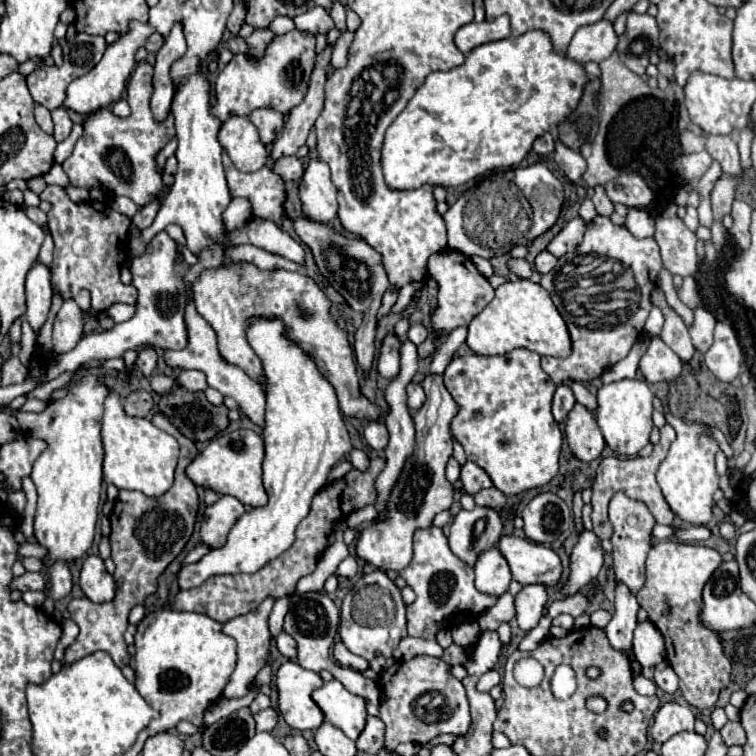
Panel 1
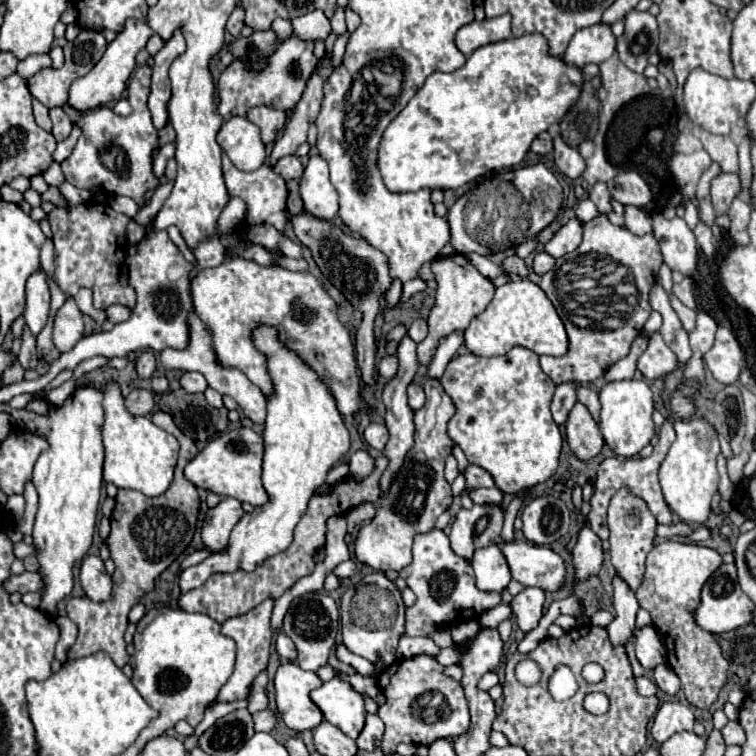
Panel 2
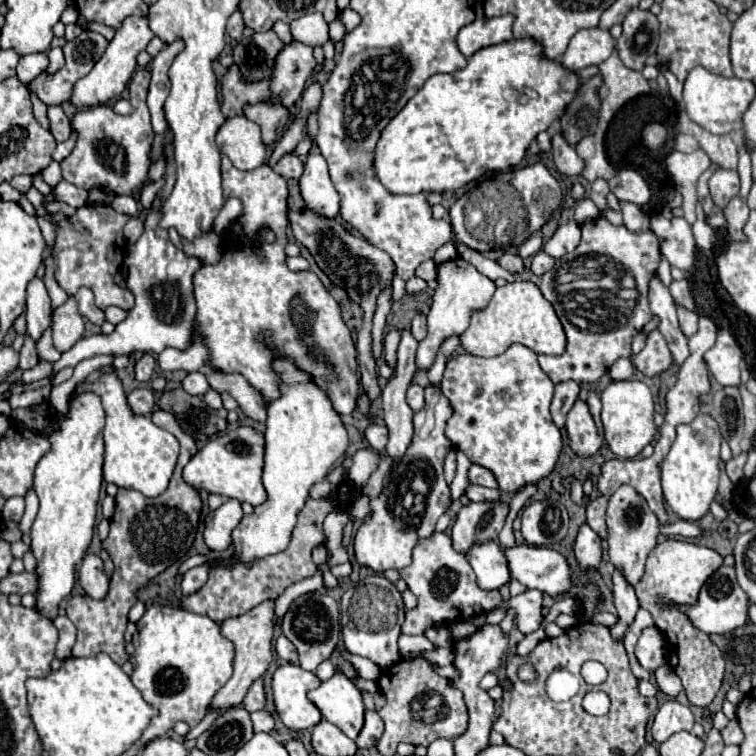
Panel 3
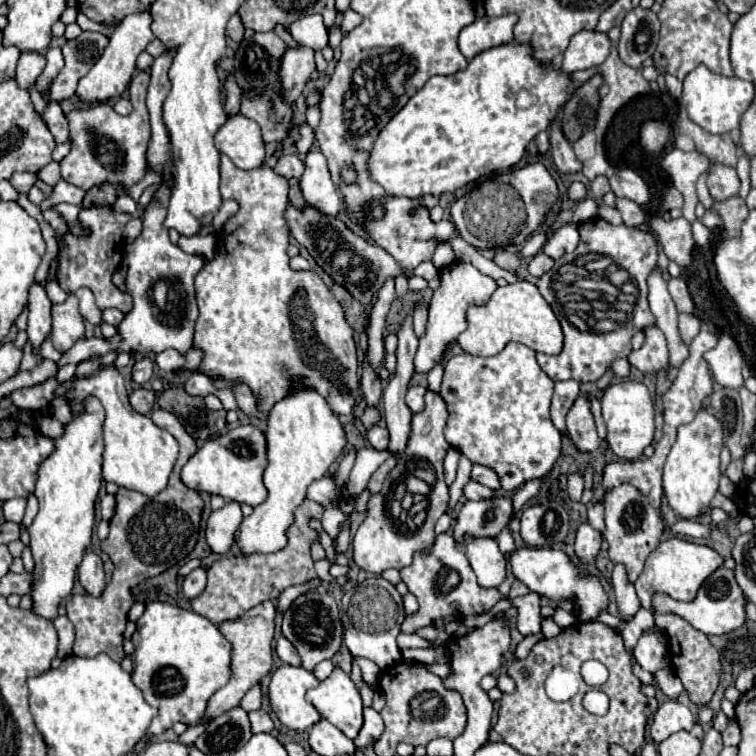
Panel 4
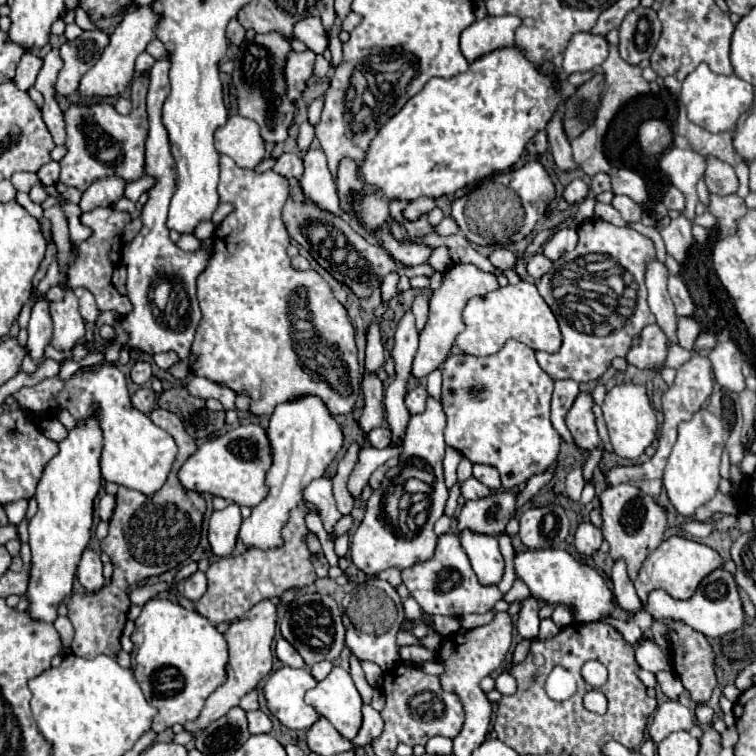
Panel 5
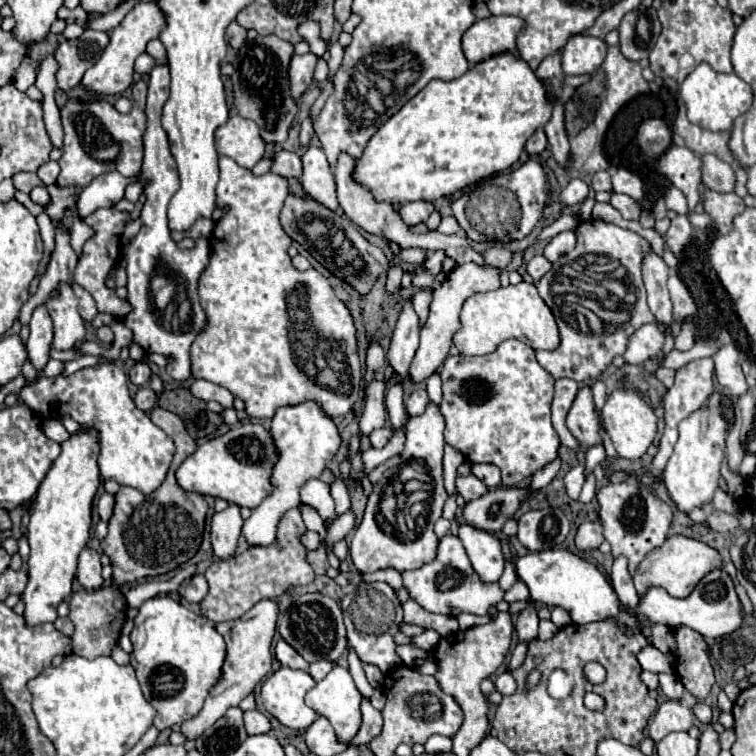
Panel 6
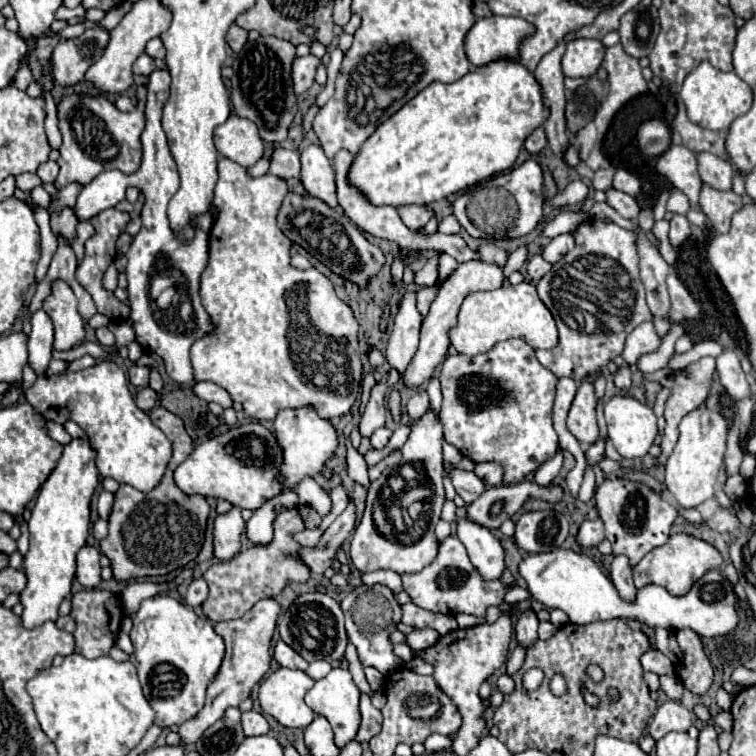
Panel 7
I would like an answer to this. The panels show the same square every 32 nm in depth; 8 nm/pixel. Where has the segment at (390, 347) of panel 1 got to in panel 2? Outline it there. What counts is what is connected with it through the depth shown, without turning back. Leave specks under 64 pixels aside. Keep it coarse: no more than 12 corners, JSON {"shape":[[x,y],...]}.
{"shape":[[384,354],[378,374],[390,380],[398,372],[398,356]]}

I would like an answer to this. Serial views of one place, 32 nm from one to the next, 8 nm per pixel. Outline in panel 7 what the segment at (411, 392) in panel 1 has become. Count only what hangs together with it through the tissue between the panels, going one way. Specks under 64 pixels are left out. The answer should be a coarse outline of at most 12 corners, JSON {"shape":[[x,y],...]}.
{"shape":[[418,388],[406,410],[412,420],[428,410],[428,394]]}

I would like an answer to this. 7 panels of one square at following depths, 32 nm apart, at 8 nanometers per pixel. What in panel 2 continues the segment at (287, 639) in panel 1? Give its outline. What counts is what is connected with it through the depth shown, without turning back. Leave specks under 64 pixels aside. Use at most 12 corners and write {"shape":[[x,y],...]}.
{"shape":[[284,632],[276,638],[282,658],[296,660],[296,646]]}

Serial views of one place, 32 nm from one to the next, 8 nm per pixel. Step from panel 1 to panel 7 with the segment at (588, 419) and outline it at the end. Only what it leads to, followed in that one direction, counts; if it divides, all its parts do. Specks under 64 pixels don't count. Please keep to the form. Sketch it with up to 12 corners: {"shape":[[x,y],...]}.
{"shape":[[582,382],[568,412],[580,444],[600,438],[592,382]]}

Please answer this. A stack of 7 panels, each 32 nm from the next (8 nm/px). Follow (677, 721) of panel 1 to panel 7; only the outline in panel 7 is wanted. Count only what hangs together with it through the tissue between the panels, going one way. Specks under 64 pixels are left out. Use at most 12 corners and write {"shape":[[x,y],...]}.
{"shape":[[668,700],[648,724],[660,740],[668,732],[686,732],[692,714],[680,702]]}

